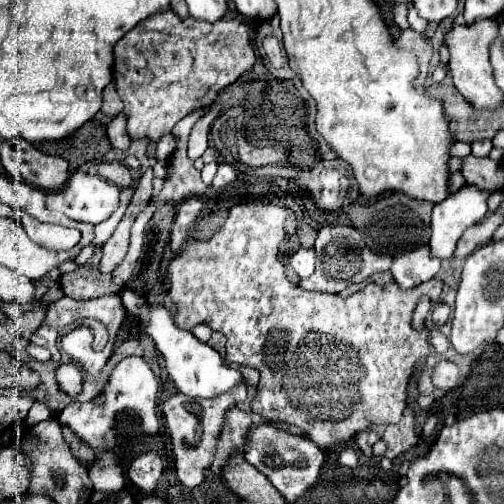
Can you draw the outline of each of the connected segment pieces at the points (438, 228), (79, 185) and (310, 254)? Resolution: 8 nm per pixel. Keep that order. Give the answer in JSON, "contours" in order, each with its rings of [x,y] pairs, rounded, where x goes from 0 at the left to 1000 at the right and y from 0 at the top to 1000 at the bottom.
{"contours":[[[[921,369],[905,385],[889,389],[861,409],[857,421],[857,464],[853,464],[853,500],[873,516],[897,512],[905,480],[917,460],[948,444],[964,421],[968,381],[948,377],[944,369]]],[[[151,341],[123,381],[91,389],[95,417],[119,417],[151,440],[206,440],[234,409],[238,373],[206,361],[198,349]]],[[[595,492],[579,512],[575,512],[575,528],[587,536],[587,544],[595,552],[611,552],[623,540],[623,496],[611,492]]]]}

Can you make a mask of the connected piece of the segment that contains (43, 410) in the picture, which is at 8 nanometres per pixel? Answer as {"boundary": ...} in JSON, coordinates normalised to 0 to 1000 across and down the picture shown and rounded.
{"boundary":[[[71,798],[71,802],[60,810],[52,837],[56,837],[60,845],[67,845],[75,833],[91,833],[91,829],[99,829],[99,825],[103,825],[103,821],[99,821],[95,806],[91,806],[87,798]]]}

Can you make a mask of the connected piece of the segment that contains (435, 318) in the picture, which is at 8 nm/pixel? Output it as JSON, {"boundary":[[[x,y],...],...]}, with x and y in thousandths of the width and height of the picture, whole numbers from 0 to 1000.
{"boundary":[[[869,599],[869,603],[861,607],[861,615],[857,615],[857,639],[861,639],[861,643],[885,643],[885,635],[889,635],[889,623],[893,623],[893,611],[889,611],[889,603],[881,603],[881,599]]]}

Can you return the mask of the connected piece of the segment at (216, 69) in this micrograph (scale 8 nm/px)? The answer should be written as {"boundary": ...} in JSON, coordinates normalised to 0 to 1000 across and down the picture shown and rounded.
{"boundary":[[[325,20],[282,40],[226,95],[226,159],[230,183],[246,202],[242,222],[254,238],[254,266],[262,274],[298,274],[310,282],[337,266],[345,246],[369,226],[417,210],[437,179],[468,163],[484,143],[500,139],[510,111],[498,81],[492,52],[476,40],[433,40],[425,48],[385,36],[357,40],[341,20]]]}

